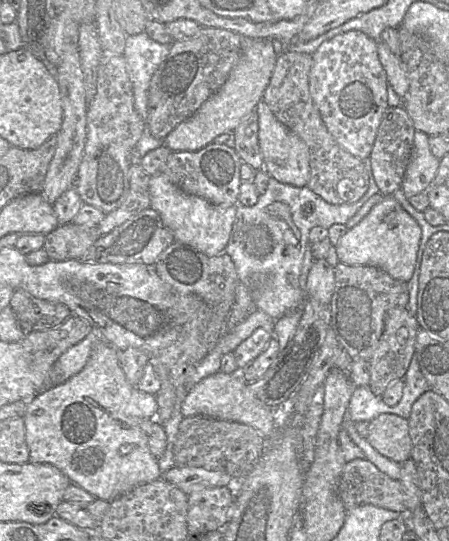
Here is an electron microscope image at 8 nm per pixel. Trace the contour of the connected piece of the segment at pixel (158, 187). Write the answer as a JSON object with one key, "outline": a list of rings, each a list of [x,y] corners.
{"outline":[[[163,174],[153,175],[149,181],[150,207],[156,210],[166,228],[174,236],[174,241],[193,247],[209,256],[225,252],[236,217],[236,205],[215,205],[208,200],[188,194]]]}

